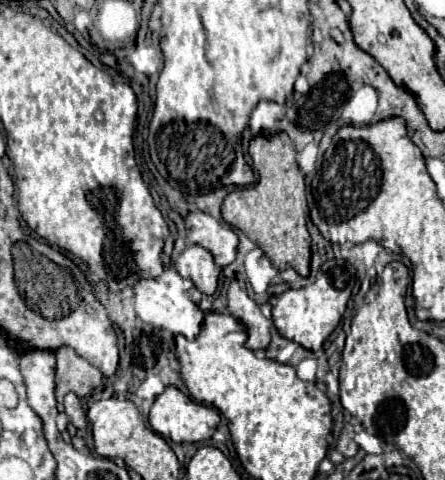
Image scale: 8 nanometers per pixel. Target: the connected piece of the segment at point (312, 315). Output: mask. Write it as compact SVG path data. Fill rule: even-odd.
M329 260L323 264L323 270L319 270L317 280L311 286L285 290L283 294L279 294L273 302L273 324L279 334L287 340L301 344L307 350L319 350L345 312L347 300L353 290L353 276L355 268L349 262Z

